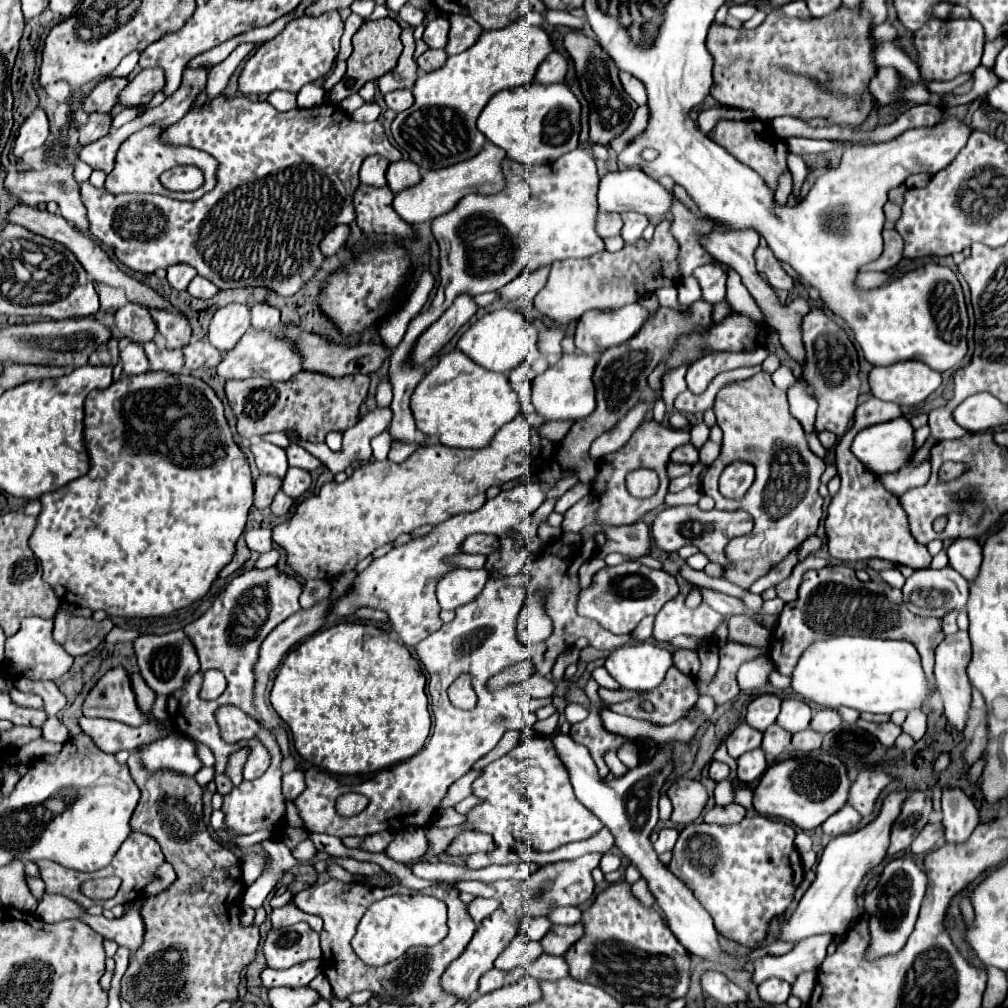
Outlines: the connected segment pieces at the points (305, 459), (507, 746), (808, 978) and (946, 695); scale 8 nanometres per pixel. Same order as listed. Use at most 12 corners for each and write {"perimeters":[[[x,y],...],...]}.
{"perimeters":[[[299,445],[287,447],[293,467],[315,471],[321,465],[317,457]],[[507,731],[473,769],[483,769],[519,743],[519,731]],[[801,973],[791,993],[807,1003],[815,987],[815,973]],[[967,631],[935,649],[935,685],[947,721],[967,723],[971,661]]]}

